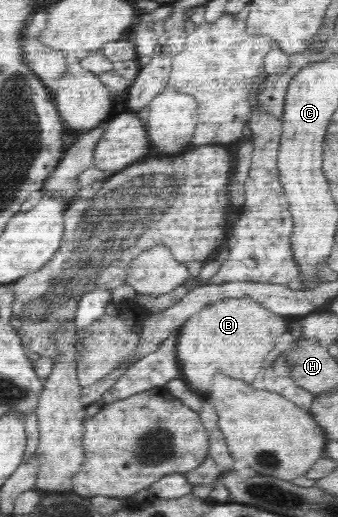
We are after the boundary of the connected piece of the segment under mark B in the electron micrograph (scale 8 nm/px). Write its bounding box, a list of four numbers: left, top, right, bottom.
[176,297,290,394]

